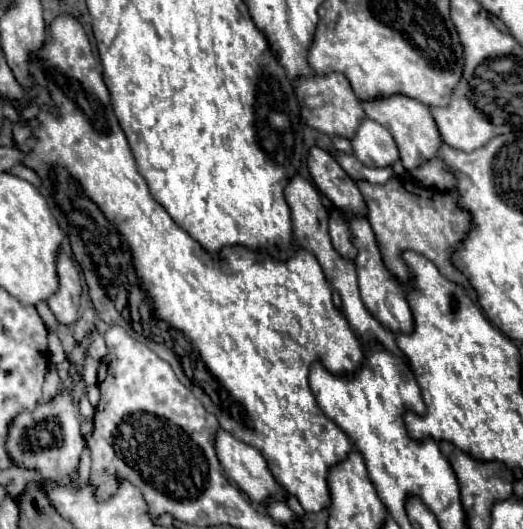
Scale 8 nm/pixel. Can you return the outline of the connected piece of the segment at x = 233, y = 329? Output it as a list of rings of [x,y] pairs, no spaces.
[[[59,16],[59,18],[53,20],[51,30],[49,30],[49,42],[37,54],[31,54],[29,72],[31,72],[31,76],[35,78],[35,82],[39,86],[47,86],[49,88],[53,104],[59,108],[59,114],[51,114],[45,108],[41,108],[39,116],[31,122],[33,134],[39,138],[39,142],[25,156],[25,166],[33,168],[41,176],[41,180],[43,180],[43,184],[39,186],[39,192],[49,202],[53,216],[57,218],[59,226],[65,230],[65,234],[69,238],[69,244],[73,248],[73,254],[75,254],[77,262],[81,264],[81,268],[85,272],[85,280],[89,284],[89,298],[95,304],[97,316],[101,320],[105,320],[107,324],[119,324],[119,326],[123,326],[133,338],[139,338],[159,358],[163,358],[165,362],[169,362],[171,368],[175,370],[179,382],[185,384],[185,386],[189,386],[189,390],[195,394],[197,400],[201,400],[201,404],[205,406],[205,410],[211,412],[211,414],[215,414],[219,418],[219,426],[223,430],[227,430],[237,440],[241,440],[241,442],[257,448],[263,454],[263,458],[267,460],[271,472],[279,480],[279,484],[283,484],[291,494],[295,494],[297,500],[301,502],[301,506],[307,512],[321,512],[321,510],[329,508],[329,504],[331,504],[329,482],[327,482],[329,470],[333,466],[337,466],[339,462],[347,460],[347,456],[353,450],[353,444],[349,442],[347,434],[337,432],[337,426],[319,408],[319,404],[317,404],[317,400],[315,400],[315,396],[313,396],[313,392],[309,388],[309,368],[315,362],[319,362],[319,364],[323,364],[325,370],[329,370],[335,376],[351,376],[351,374],[355,374],[355,372],[359,372],[363,368],[363,364],[365,364],[365,352],[363,352],[361,340],[353,334],[353,330],[351,330],[347,318],[343,316],[343,312],[333,306],[331,286],[329,286],[329,282],[325,278],[325,272],[323,272],[321,264],[317,262],[317,258],[313,254],[309,254],[309,252],[305,252],[305,250],[299,248],[293,258],[289,258],[285,262],[277,262],[277,260],[273,260],[271,256],[267,256],[263,252],[253,252],[253,250],[247,250],[243,246],[229,246],[229,248],[223,248],[223,252],[219,256],[211,256],[195,240],[191,240],[191,236],[171,220],[171,216],[167,214],[167,210],[151,198],[147,182],[139,174],[137,162],[135,162],[135,158],[131,154],[127,138],[125,138],[125,134],[123,134],[123,130],[121,130],[121,126],[119,126],[119,122],[117,122],[117,118],[113,114],[109,90],[107,90],[107,86],[103,82],[99,64],[97,64],[97,60],[95,60],[95,56],[91,52],[89,38],[87,38],[85,30],[83,30],[83,26],[75,18]]]

